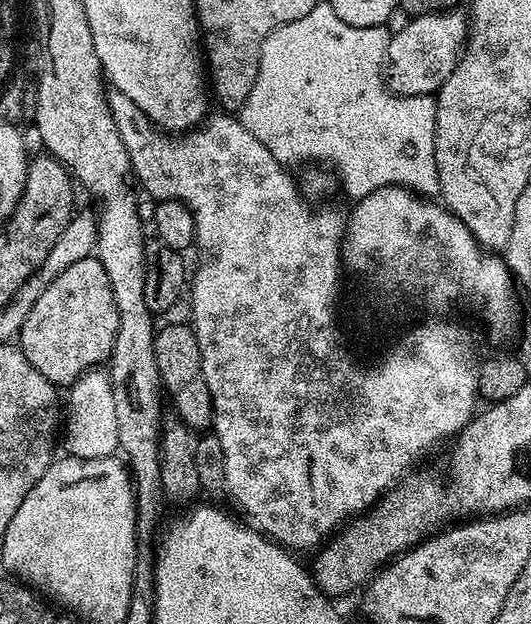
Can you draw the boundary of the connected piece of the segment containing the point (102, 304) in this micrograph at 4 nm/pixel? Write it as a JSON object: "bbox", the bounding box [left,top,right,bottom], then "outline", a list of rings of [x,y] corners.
{"bbox":[19,257,119,385],"outline":[[[95,257],[75,261],[47,289],[43,289],[43,295],[27,313],[27,321],[23,321],[19,332],[19,346],[21,352],[55,385],[70,385],[90,368],[96,368],[104,364],[113,352],[115,345],[115,333],[119,329],[119,313],[115,309],[115,297],[111,289],[111,281],[107,281],[107,269]]]}

